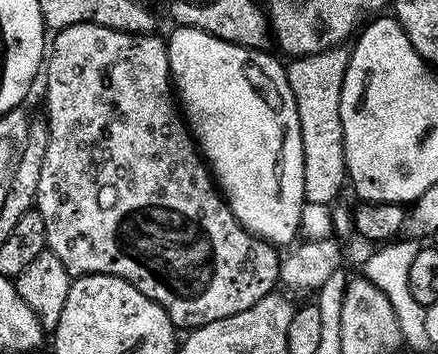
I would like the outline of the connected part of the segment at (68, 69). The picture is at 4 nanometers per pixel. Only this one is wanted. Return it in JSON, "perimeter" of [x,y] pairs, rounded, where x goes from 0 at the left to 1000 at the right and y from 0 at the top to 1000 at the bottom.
{"perimeter":[[[176,65],[174,71],[155,71],[144,88],[130,90],[121,102],[119,119],[110,133],[110,164],[100,178],[100,223],[105,212],[105,328],[103,345],[114,364],[114,395],[110,398],[110,421],[100,432],[100,466],[91,477],[91,534],[87,537],[87,571],[82,590],[91,602],[91,613],[100,613],[100,647],[105,650],[105,692],[110,706],[128,726],[137,726],[137,737],[155,763],[162,780],[180,777],[263,777],[283,794],[292,794],[311,816],[320,816],[320,828],[329,828],[329,839],[338,839],[347,850],[363,856],[384,884],[384,895],[397,910],[400,927],[441,929],[445,924],[463,924],[484,907],[502,907],[511,895],[530,895],[539,884],[557,884],[557,873],[575,873],[575,862],[584,862],[584,850],[594,850],[603,836],[619,831],[637,808],[637,740],[639,709],[623,686],[610,686],[605,675],[591,672],[575,655],[564,653],[537,619],[530,590],[516,571],[507,540],[493,525],[491,508],[484,503],[482,477],[473,463],[463,435],[454,427],[454,412],[445,401],[443,384],[427,350],[427,342],[411,322],[409,305],[402,299],[402,254],[390,226],[386,189],[386,150],[381,144],[381,113],[377,107],[358,110],[358,96],[304,99],[301,93],[283,93],[265,82],[247,82],[226,65]]]}

